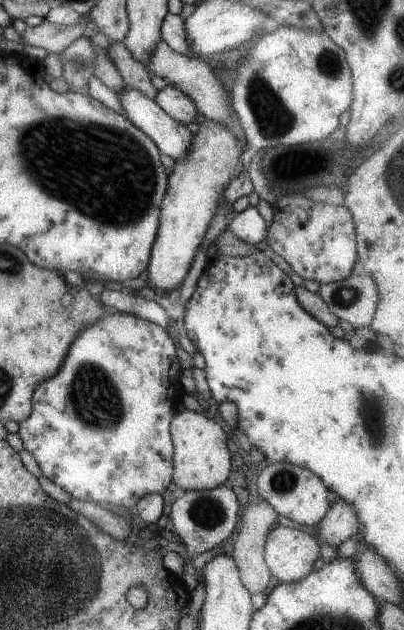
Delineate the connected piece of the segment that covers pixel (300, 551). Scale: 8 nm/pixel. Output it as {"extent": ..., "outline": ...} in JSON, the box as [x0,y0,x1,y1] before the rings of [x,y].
{"extent":[265,524,320,583],"outline":[[[276,524],[265,541],[265,562],[273,580],[290,583],[313,572],[319,551],[320,545],[314,535]]]}

